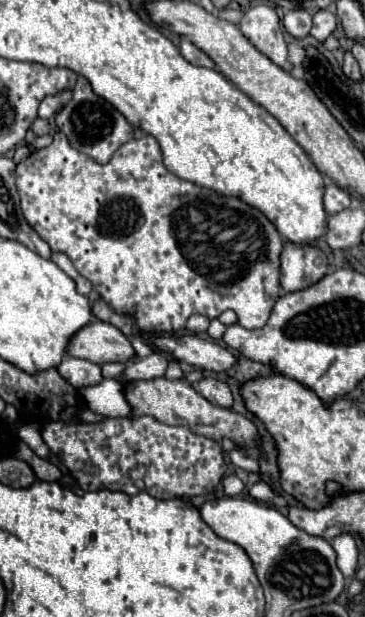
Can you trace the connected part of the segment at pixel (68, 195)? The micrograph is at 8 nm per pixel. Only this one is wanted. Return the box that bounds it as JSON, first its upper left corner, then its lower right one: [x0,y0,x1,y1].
[17,132,283,334]

